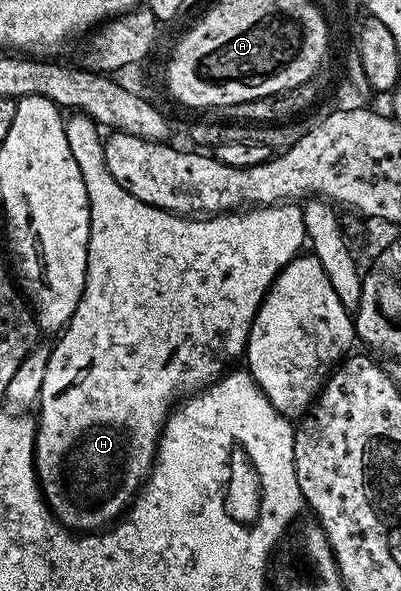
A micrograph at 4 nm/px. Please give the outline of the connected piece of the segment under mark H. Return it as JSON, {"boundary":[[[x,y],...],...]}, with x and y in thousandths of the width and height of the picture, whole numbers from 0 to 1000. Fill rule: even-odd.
{"boundary":[[[182,191],[175,196],[162,201],[167,245],[177,245],[177,266],[187,266],[187,279],[197,279],[197,293],[207,299],[207,313],[222,335],[222,453],[212,464],[212,492],[202,499],[197,516],[170,553],[150,562],[145,574],[152,575],[137,584],[130,582],[122,597],[117,633],[107,636],[107,658],[97,677],[102,709],[97,707],[92,726],[87,775],[92,812],[102,817],[102,834],[112,839],[122,863],[132,866],[132,876],[185,902],[242,902],[294,883],[339,844],[344,831],[359,824],[364,810],[382,797],[382,783],[392,777],[392,751],[401,748],[401,729],[421,711],[426,690],[464,672],[511,660],[524,648],[541,646],[564,633],[574,619],[569,614],[579,607],[599,609],[608,602],[631,538],[651,521],[671,484],[688,475],[691,464],[726,440],[741,437],[766,406],[756,355],[726,343],[651,347],[638,354],[601,354],[589,360],[531,360],[519,367],[464,367],[429,364],[424,357],[347,340],[334,330],[317,327],[317,320],[292,310],[287,299],[277,299],[262,277],[259,247],[232,249],[232,242],[249,244],[257,235],[244,210],[209,191]]]}

